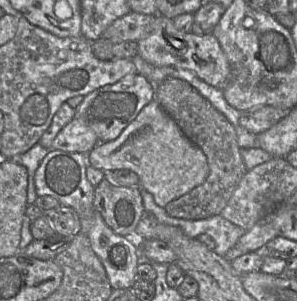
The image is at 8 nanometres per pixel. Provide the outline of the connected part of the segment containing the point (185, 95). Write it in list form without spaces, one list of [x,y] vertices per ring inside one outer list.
[[[167,77],[158,84],[152,84],[152,88],[155,92],[155,100],[177,123],[182,132],[200,147],[207,158],[209,167],[208,175],[203,183],[164,207],[167,214],[191,220],[205,219],[220,214],[248,171],[240,153],[241,148],[234,126],[223,113],[185,80]]]

